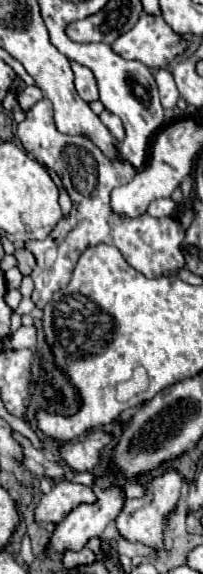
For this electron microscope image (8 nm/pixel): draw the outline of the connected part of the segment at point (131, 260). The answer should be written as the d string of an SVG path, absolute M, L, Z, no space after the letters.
M49 99L39 101L25 117L27 119L17 125L17 133L25 151L35 155L39 163L59 175L73 203L69 216L63 217L43 242L29 240L25 243L37 263L30 276L34 283L31 299L39 309L43 309L43 305L57 289L69 283L77 259L91 245L115 245L123 259L145 277L161 277L165 273L177 273L183 269L185 259L181 253L181 243L185 239L185 229L177 217L155 219L149 213L139 217L125 217L111 209L111 191L123 183L129 183L137 173L135 167L121 163L119 159L109 159L85 135L59 133L53 121L53 107Z

